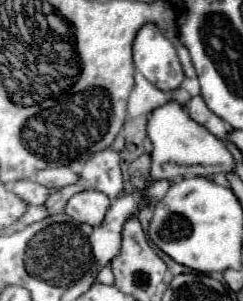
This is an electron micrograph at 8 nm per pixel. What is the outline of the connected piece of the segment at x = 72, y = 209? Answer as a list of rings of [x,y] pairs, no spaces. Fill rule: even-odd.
[[[84,190],[84,192],[78,192],[74,194],[68,204],[66,204],[66,214],[72,216],[74,220],[78,222],[86,222],[86,224],[92,224],[92,226],[98,226],[108,208],[110,208],[110,198],[98,190]]]

